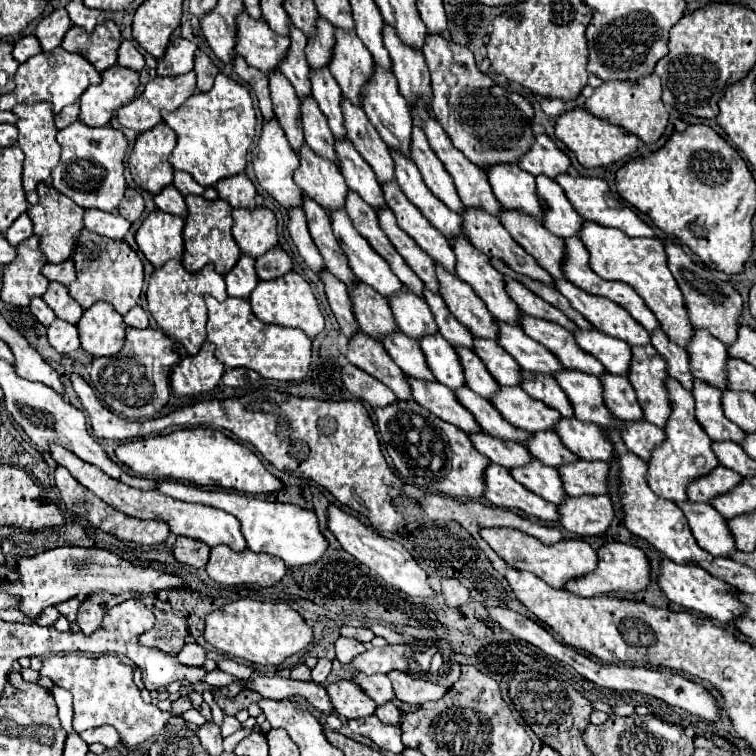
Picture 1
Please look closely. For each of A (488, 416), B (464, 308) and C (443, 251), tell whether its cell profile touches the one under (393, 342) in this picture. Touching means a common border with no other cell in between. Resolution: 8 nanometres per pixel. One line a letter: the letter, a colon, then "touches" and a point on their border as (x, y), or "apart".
A: apart
B: apart
C: apart

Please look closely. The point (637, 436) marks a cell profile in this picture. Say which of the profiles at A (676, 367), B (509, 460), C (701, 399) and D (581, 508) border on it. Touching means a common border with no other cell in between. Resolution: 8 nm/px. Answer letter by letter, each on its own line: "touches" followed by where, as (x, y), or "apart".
A: apart
B: apart
C: apart
D: apart

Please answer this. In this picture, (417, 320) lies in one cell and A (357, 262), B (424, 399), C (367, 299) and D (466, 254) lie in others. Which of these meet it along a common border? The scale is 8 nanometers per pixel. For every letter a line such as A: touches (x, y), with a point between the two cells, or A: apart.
A: touches (395, 292)
B: apart
C: touches (392, 313)
D: apart

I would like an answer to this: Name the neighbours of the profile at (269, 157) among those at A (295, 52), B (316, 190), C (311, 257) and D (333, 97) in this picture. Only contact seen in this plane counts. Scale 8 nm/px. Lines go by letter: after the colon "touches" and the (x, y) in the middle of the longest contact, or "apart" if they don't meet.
A: apart
B: touches (294, 171)
C: touches (292, 207)
D: apart

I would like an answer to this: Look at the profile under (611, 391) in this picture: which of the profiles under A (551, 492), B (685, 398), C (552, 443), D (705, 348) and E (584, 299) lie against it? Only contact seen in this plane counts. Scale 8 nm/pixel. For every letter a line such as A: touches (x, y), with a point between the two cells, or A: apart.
A: apart
B: apart
C: apart
D: apart
E: apart

